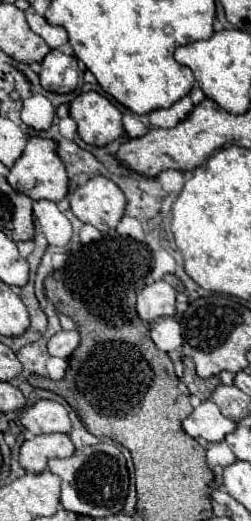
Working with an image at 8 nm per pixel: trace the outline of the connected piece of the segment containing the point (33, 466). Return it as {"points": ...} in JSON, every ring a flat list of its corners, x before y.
{"points":[[42,434,26,440,20,446,20,466,28,472,46,470,50,458,66,458,74,454,74,444,68,434]]}

